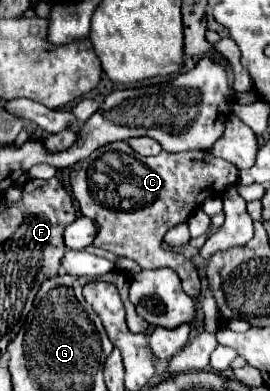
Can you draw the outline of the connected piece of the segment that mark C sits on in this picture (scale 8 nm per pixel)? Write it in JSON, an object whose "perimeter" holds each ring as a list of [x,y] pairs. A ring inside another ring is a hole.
{"perimeter":[[[110,142],[78,162],[72,168],[70,182],[80,214],[98,224],[92,244],[118,256],[132,258],[148,270],[162,266],[172,268],[180,276],[184,292],[198,300],[206,312],[204,330],[216,332],[220,328],[220,316],[214,298],[204,298],[200,294],[200,278],[194,264],[186,256],[166,250],[162,238],[176,224],[188,222],[206,196],[222,196],[234,186],[238,182],[238,172],[234,164],[206,150],[188,150],[180,154],[162,150],[158,156],[140,156],[128,142]]]}

